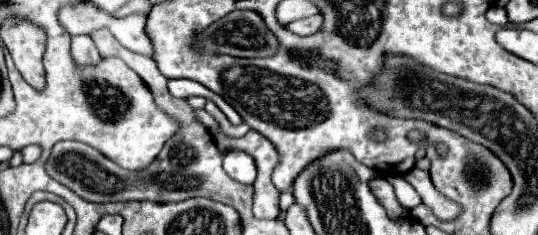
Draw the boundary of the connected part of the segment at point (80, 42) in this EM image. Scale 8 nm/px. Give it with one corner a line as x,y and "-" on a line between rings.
88,35
72,37
72,59
76,65
98,65
102,61
94,41

